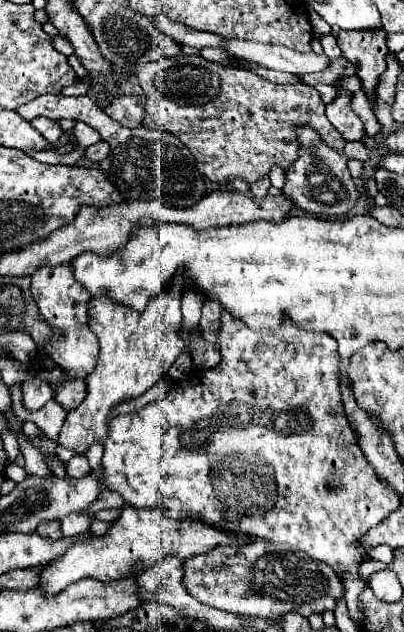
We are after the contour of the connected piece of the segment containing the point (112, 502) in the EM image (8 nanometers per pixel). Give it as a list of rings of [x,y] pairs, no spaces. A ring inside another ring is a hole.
[[[103,489],[101,493],[99,493],[99,501],[95,501],[95,503],[91,503],[85,511],[83,511],[83,515],[89,515],[89,517],[95,517],[95,513],[97,511],[101,511],[101,509],[121,509],[125,503],[123,503],[123,497],[121,495],[115,495],[111,489]]]

